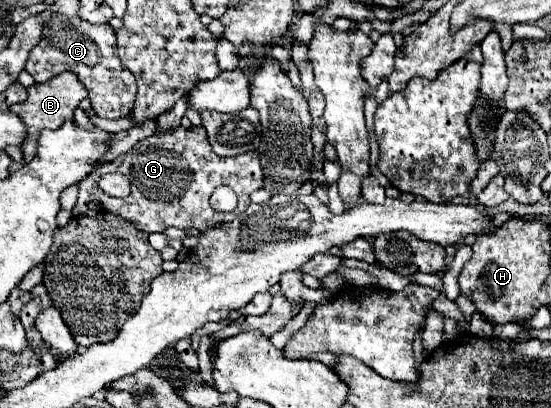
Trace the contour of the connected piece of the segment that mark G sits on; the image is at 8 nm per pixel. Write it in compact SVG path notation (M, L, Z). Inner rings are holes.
M180 126L180 128L176 128L176 130L168 132L168 134L152 134L150 138L140 140L128 154L124 154L124 156L120 156L120 158L116 158L112 162L106 162L96 172L88 174L80 182L78 202L76 202L76 206L74 206L72 212L74 214L82 214L82 206L86 206L88 202L100 202L100 206L106 212L112 212L112 214L120 216L122 220L130 220L138 230L148 232L148 234L150 232L164 232L168 226L206 230L206 228L216 226L218 222L230 222L236 216L240 216L248 208L248 204L250 204L250 198L248 196L254 190L260 190L262 188L262 180L264 180L264 176L262 176L262 168L260 168L260 153L257 150L240 154L236 158L220 158L212 150L204 128L192 126L190 130L186 130L186 128ZM110 172L122 172L132 182L130 196L126 196L126 198L112 198L112 196L108 196L106 192L102 192L98 188L98 180L104 174L110 174ZM218 186L230 186L236 192L238 206L232 212L218 212L218 210L212 210L212 206L208 204L208 198L212 196L212 192Z

